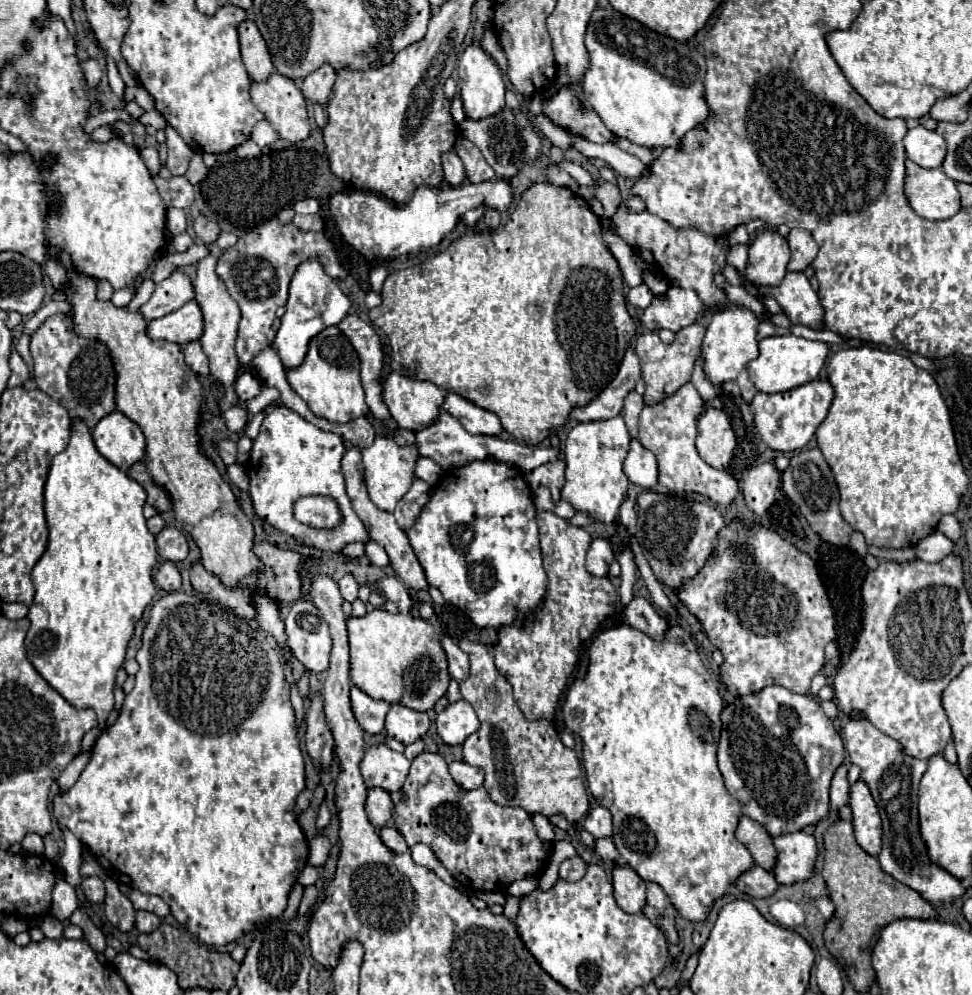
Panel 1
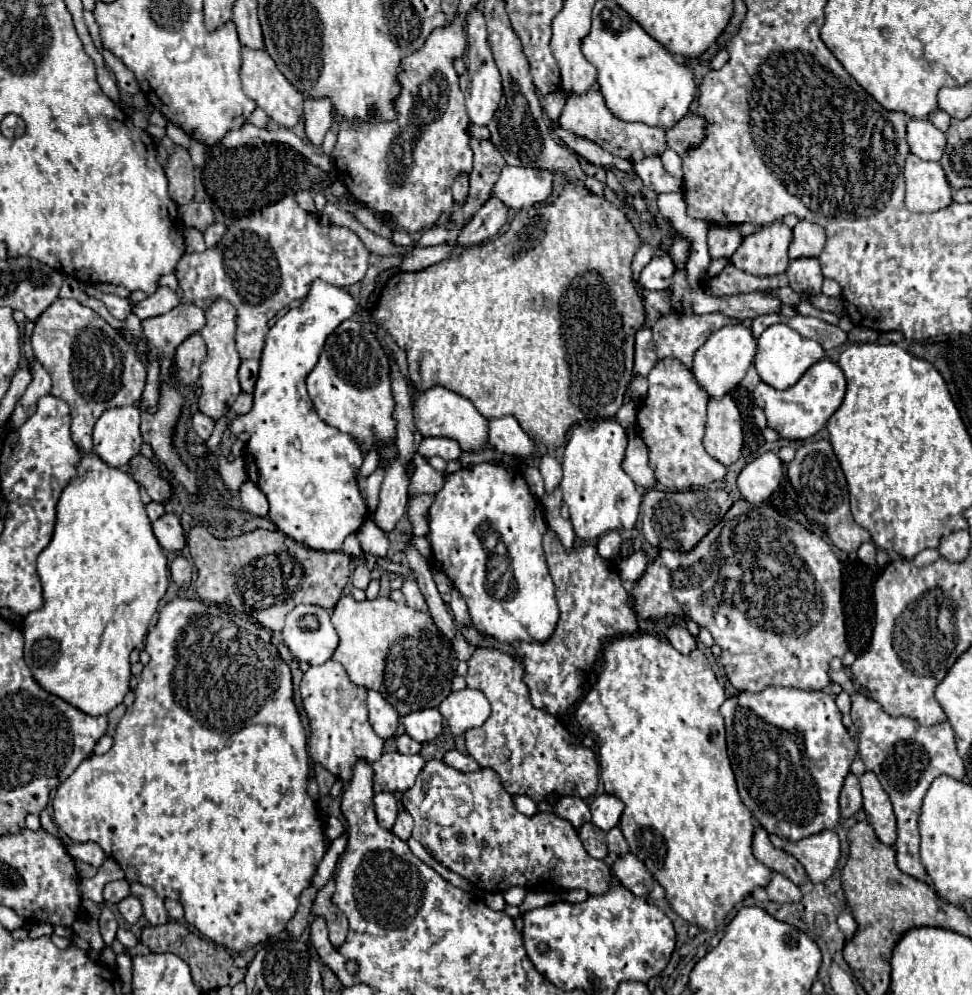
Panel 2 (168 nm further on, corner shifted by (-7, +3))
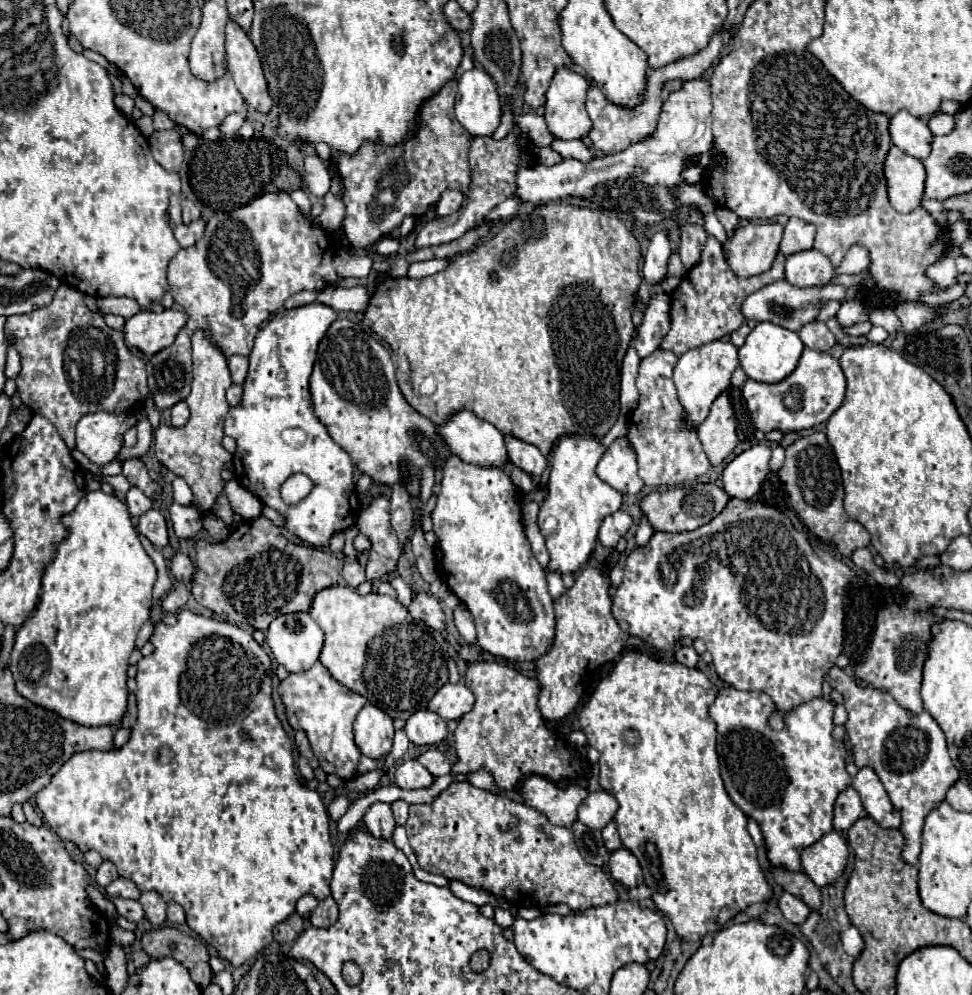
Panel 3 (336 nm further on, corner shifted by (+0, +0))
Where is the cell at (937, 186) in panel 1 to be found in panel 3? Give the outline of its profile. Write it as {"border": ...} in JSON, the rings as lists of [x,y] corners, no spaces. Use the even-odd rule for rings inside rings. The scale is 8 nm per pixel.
{"border":[[[894,144],[886,154],[884,176],[888,186],[888,200],[898,212],[912,212],[920,206],[924,194],[926,170],[918,158],[908,156]]]}

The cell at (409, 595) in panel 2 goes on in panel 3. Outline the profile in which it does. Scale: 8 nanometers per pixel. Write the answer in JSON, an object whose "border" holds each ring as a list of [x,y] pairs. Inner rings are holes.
{"border":[[[418,594],[412,600],[412,604],[408,606],[408,612],[416,620],[424,620],[434,630],[444,630],[446,628],[446,614],[444,614],[438,598],[434,598],[434,596]]]}

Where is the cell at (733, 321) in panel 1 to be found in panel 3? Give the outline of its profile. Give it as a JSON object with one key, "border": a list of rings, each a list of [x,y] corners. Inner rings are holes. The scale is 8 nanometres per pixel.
{"border":[[[716,340],[700,348],[692,348],[680,356],[674,366],[674,386],[678,390],[678,400],[686,412],[686,420],[692,428],[698,428],[708,416],[708,410],[718,394],[730,386],[730,376],[738,368],[738,348],[728,340]]]}

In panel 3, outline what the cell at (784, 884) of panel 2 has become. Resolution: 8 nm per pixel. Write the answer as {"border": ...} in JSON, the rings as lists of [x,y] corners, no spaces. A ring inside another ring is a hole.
{"border":[[[782,892],[780,898],[778,898],[778,908],[782,910],[784,918],[792,924],[804,924],[806,922],[806,916],[812,912],[800,898],[788,894],[788,892]]]}

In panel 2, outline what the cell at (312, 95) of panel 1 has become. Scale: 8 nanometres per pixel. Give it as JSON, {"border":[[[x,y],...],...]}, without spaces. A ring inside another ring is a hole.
{"border":[[[329,97],[305,99],[303,121],[305,121],[307,139],[313,145],[321,145],[327,129],[331,127],[331,121],[333,121],[333,103],[329,101]]]}

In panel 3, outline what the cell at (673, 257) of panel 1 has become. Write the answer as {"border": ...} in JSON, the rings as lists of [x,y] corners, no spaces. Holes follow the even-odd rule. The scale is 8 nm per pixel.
{"border":[[[554,140],[550,144],[550,148],[558,154],[562,154],[564,158],[576,158],[580,162],[588,162],[592,160],[592,152],[582,144],[582,140]]]}

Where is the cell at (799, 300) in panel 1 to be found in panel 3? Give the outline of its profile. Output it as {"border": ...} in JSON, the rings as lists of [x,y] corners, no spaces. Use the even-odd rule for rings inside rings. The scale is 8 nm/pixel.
{"border":[[[810,248],[806,252],[796,252],[794,256],[786,258],[786,280],[792,286],[804,288],[804,286],[818,286],[830,282],[838,274],[838,268],[822,256],[816,248]]]}

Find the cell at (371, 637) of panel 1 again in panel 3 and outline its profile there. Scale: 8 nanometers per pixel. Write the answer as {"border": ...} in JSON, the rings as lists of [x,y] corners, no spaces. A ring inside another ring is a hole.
{"border":[[[330,586],[314,594],[314,604],[308,612],[324,632],[324,648],[320,652],[320,662],[328,668],[330,676],[342,686],[362,694],[370,704],[382,708],[390,718],[408,720],[414,712],[424,710],[428,700],[448,682],[448,642],[440,630],[426,626],[422,620],[414,620],[408,610],[394,598],[370,592],[360,596],[350,586]]]}

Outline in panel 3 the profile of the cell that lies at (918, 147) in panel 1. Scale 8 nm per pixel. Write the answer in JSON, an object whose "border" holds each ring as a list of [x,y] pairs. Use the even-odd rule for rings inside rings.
{"border":[[[900,110],[890,118],[890,136],[892,144],[914,158],[924,160],[930,154],[932,132],[928,124],[920,118],[914,118],[906,110]]]}

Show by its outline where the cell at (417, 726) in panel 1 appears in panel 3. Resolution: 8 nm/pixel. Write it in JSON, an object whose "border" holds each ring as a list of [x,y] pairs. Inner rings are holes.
{"border":[[[418,710],[408,718],[406,734],[408,740],[418,746],[434,746],[446,738],[448,728],[446,728],[446,720],[442,720],[436,712]]]}

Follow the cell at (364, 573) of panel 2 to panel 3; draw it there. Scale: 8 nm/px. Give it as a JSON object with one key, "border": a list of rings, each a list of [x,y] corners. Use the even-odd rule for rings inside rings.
{"border":[[[348,560],[348,562],[344,564],[344,568],[342,568],[342,578],[344,578],[344,582],[346,582],[348,586],[356,588],[358,584],[362,584],[362,582],[366,580],[364,568],[358,564],[358,560]]]}

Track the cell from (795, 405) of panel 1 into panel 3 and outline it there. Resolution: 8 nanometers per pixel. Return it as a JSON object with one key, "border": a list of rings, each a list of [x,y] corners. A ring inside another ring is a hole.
{"border":[[[804,348],[796,370],[780,382],[764,384],[756,380],[746,380],[742,396],[752,414],[754,426],[762,432],[772,430],[808,430],[826,422],[834,410],[840,408],[846,392],[846,376],[840,368],[840,362],[828,352],[816,352]]]}

